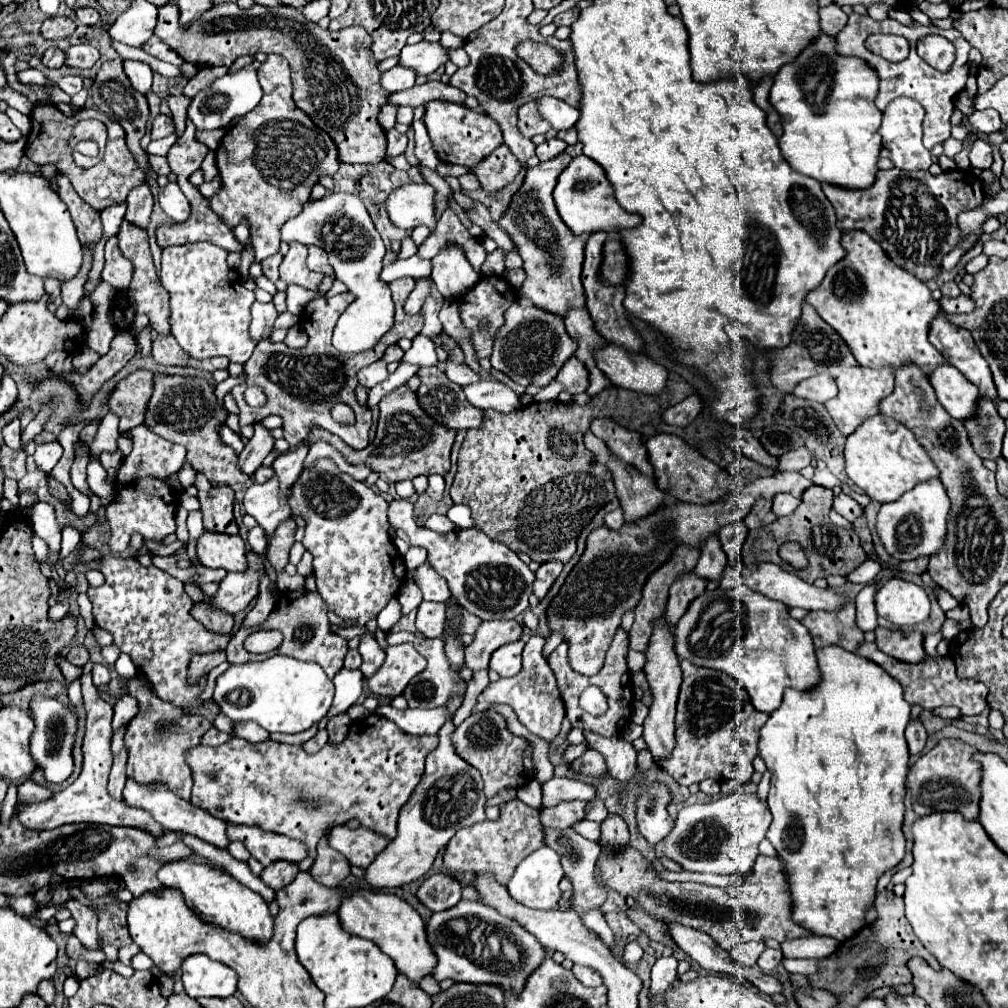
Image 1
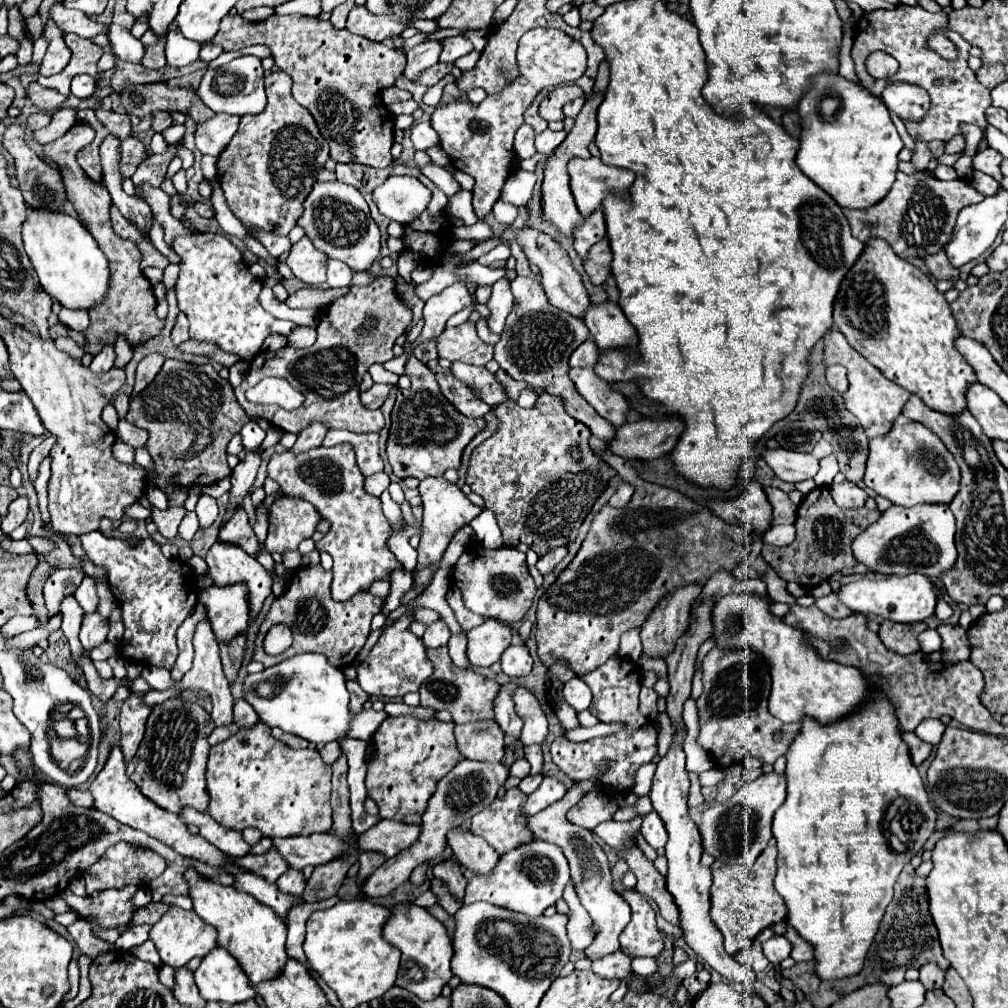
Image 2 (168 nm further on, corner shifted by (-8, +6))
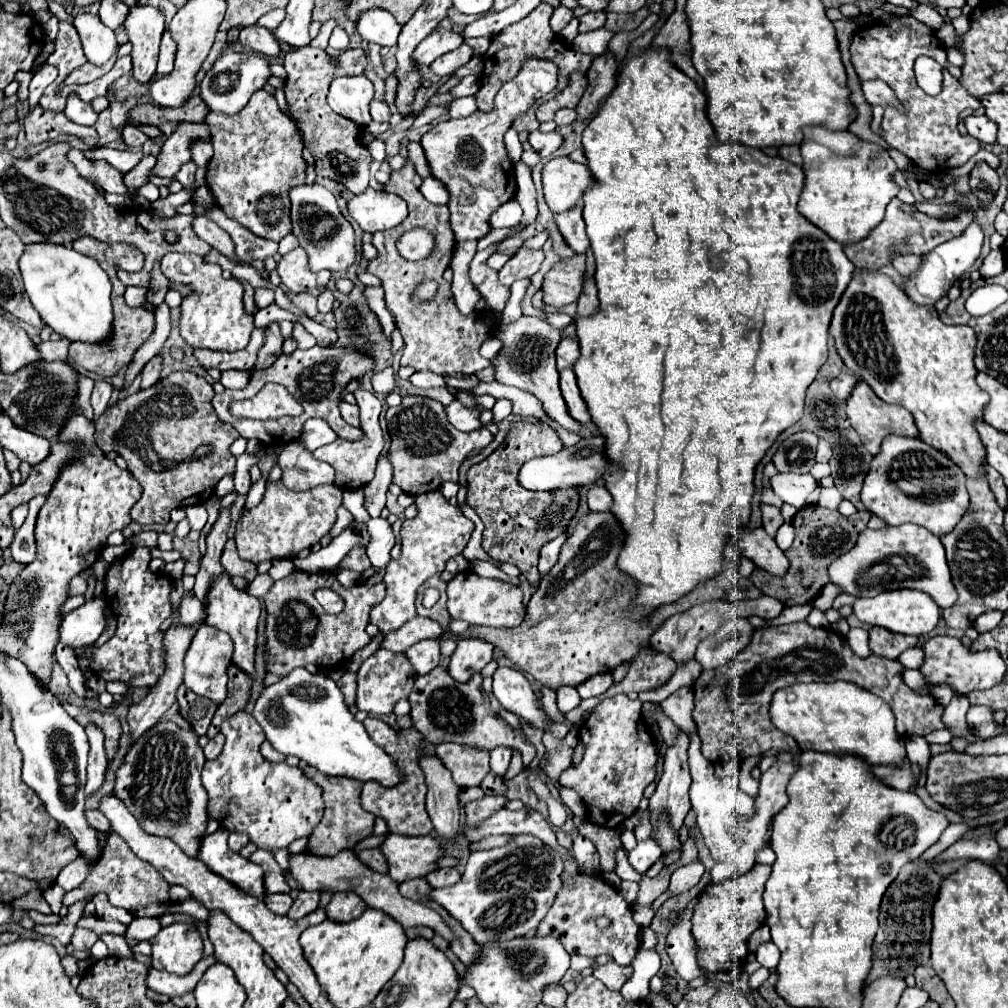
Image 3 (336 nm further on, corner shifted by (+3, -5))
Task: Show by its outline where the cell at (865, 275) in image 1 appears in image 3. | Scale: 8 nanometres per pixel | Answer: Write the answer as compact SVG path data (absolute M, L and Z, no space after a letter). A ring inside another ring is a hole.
M858 272L834 308L830 334L834 336L836 352L850 372L858 374L858 378L878 394L878 398L888 404L900 404L914 416L920 440L946 452L964 474L978 476L982 472L980 468L986 462L986 454L972 420L982 416L982 408L988 404L988 394L974 382L978 372L974 366L976 334L968 326L948 326L940 322L934 306L916 306L916 302L912 302L908 294L904 294L904 290L882 272Z

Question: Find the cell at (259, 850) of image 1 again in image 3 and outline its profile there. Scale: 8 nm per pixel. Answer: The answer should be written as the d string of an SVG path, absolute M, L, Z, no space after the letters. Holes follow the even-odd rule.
M340 850L340 854L336 854L336 858L312 858L312 854L290 854L288 856L288 870L292 874L292 878L304 888L304 890L328 890L328 892L356 892L358 896L362 896L366 900L366 904L370 908L382 910L388 916L392 916L396 922L400 922L404 928L408 926L428 926L434 932L442 934L448 942L452 938L450 928L444 924L444 920L440 918L438 912L434 912L432 908L420 904L420 902L412 902L408 898L404 898L398 892L398 884L388 876L388 874L376 874L372 872L368 866L364 866L356 854L352 854L350 850Z

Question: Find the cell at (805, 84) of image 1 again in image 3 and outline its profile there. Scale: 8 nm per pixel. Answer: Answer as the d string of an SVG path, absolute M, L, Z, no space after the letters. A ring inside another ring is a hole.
M806 126L800 152L806 174L798 202L800 214L840 244L866 238L876 222L884 218L888 202L900 190L892 182L896 164L888 152L874 142L858 138L850 130L828 130L826 126Z

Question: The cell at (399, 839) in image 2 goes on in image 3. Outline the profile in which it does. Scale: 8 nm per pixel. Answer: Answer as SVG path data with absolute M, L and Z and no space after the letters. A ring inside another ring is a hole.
M388 834L378 846L388 860L388 872L394 882L426 876L436 868L436 860L442 856L438 838L428 836L400 836Z

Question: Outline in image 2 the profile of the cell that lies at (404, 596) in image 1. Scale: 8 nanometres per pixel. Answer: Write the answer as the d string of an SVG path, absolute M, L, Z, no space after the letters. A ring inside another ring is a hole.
M401 615L395 625L387 627L375 647L369 651L369 655L361 661L357 669L357 681L359 685L375 697L403 697L409 691L419 691L421 683L431 675L433 667L427 659L427 651L423 641L413 635L409 629L411 619L407 615Z

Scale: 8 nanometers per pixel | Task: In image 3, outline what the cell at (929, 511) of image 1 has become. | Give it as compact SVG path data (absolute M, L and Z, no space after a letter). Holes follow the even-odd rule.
M918 524L864 530L856 540L856 546L828 566L828 574L830 582L842 586L844 592L854 596L876 596L884 590L914 588L930 594L940 608L952 606L958 598L940 538Z

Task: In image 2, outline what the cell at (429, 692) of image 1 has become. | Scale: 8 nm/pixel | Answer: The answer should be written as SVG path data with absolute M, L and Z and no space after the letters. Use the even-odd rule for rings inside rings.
M439 647L435 651L427 649L427 655L429 655L429 661L433 663L433 675L419 689L423 707L449 711L451 717L455 719L455 725L481 721L481 719L495 719L493 701L499 693L499 681L495 677L485 677L473 669L455 667L447 653L447 647Z

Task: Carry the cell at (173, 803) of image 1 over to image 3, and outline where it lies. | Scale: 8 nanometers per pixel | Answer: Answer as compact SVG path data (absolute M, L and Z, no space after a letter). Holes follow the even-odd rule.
M216 830L214 834L208 834L200 842L198 858L216 874L230 880L232 884L240 886L246 894L252 894L256 898L264 898L264 882L262 882L262 868L254 862L242 858L240 854L234 854L228 844L228 832Z

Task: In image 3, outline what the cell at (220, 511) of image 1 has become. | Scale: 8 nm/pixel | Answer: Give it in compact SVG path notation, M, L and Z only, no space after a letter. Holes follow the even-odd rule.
M230 538L230 540L226 542L220 562L222 562L222 566L224 566L224 572L230 574L230 576L246 576L248 580L254 580L254 578L258 576L256 564L252 564L252 562L244 562L244 560L238 556L234 538Z

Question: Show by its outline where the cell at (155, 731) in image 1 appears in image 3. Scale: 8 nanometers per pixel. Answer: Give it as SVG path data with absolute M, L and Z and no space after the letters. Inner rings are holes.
M158 722L136 740L116 770L114 794L128 806L148 834L168 836L188 856L198 856L200 836L208 824L208 794L200 782L204 762L206 758L194 730L184 730L174 722Z

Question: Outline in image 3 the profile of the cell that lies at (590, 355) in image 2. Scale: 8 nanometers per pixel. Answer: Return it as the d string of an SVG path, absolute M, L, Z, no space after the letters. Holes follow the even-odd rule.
M562 338L562 342L558 344L558 350L556 350L558 370L572 368L578 358L580 358L580 344L572 338Z

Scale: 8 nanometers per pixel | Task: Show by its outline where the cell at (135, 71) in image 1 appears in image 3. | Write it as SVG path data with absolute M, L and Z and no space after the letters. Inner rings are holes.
M88 12L78 14L74 18L74 28L78 30L84 54L92 64L102 66L118 52L118 42L114 32L108 30L108 26L104 26L98 16Z

